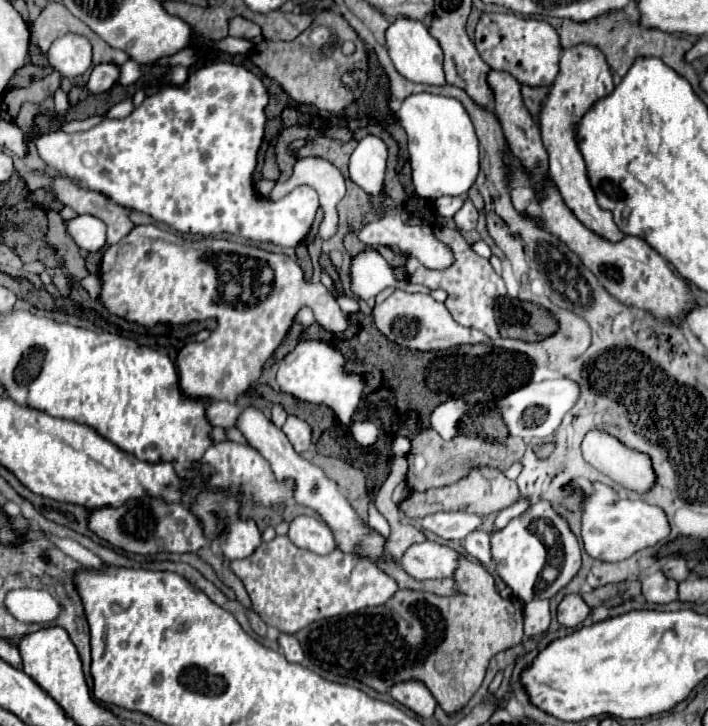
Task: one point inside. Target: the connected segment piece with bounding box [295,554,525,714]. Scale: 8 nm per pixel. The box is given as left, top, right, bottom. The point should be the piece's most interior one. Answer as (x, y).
(447, 641)

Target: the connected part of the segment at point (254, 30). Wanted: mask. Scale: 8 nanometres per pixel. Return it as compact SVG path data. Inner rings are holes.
M237 16L229 24L229 36L235 36L235 38L257 38L257 36L261 36L261 28L257 24L253 24L251 20L245 20L245 18Z

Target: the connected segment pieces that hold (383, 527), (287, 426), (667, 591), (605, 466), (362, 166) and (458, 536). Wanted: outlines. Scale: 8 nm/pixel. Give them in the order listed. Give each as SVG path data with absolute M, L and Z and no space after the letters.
M371 504L369 506L369 526L377 532L377 534L381 534L383 538L389 534L389 524L387 524L387 520L379 514L379 510Z
M287 416L287 422L283 424L283 432L289 438L289 442L293 444L295 452L305 452L311 448L311 428L305 420L297 418L297 416Z
M661 570L647 574L643 580L643 598L651 604L669 604L677 600L677 580L665 576Z
M591 430L585 436L581 448L583 458L591 466L629 490L643 494L655 484L651 460L647 460L647 456L643 456L641 452L631 452L629 448L623 448L619 440L607 436L605 432Z
M365 136L349 160L349 178L375 196L371 204L381 202L379 196L383 192L385 160L387 160L387 146L377 136Z
M435 512L421 520L425 530L439 534L445 540L463 540L483 524L483 516L469 512Z

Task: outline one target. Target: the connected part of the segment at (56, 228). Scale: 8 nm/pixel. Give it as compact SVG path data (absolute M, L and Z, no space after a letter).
M49 210L47 218L49 218L49 224L51 224L51 230L47 232L47 242L59 252L59 256L65 262L67 272L73 278L85 278L89 274L87 268L85 268L85 258L81 256L79 246L75 244L75 240L67 234L65 220L55 210Z

